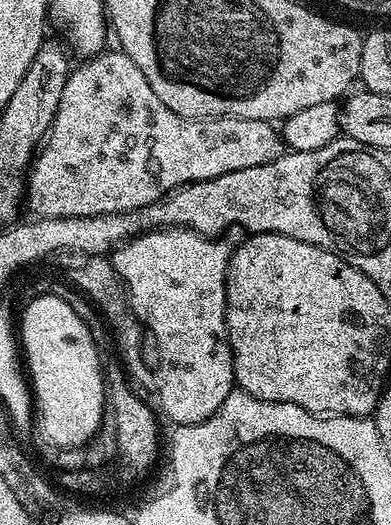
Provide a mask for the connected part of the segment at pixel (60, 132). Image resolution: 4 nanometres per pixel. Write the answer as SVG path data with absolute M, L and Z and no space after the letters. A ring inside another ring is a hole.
M103 50L96 56L89 57L85 62L73 69L64 86L64 94L60 98L60 106L54 115L54 121L50 127L40 151L35 155L28 173L26 187L24 189L25 207L30 207L35 217L46 218L76 218L77 216L103 216L104 214L120 214L121 212L134 212L138 208L143 208L146 204L156 202L162 196L167 196L169 192L176 188L181 188L183 184L194 184L198 180L208 178L220 178L220 174L232 174L232 170L248 170L248 166L264 166L276 158L280 158L284 151L284 141L282 133L271 121L249 120L239 116L216 116L209 120L189 120L164 106L160 98L156 98L156 90L148 86L148 78L140 74L136 62L128 58L121 50Z

